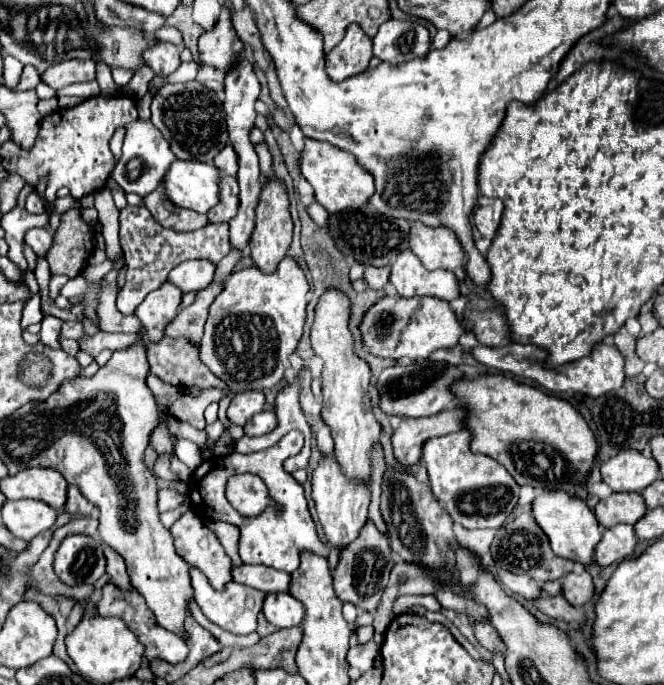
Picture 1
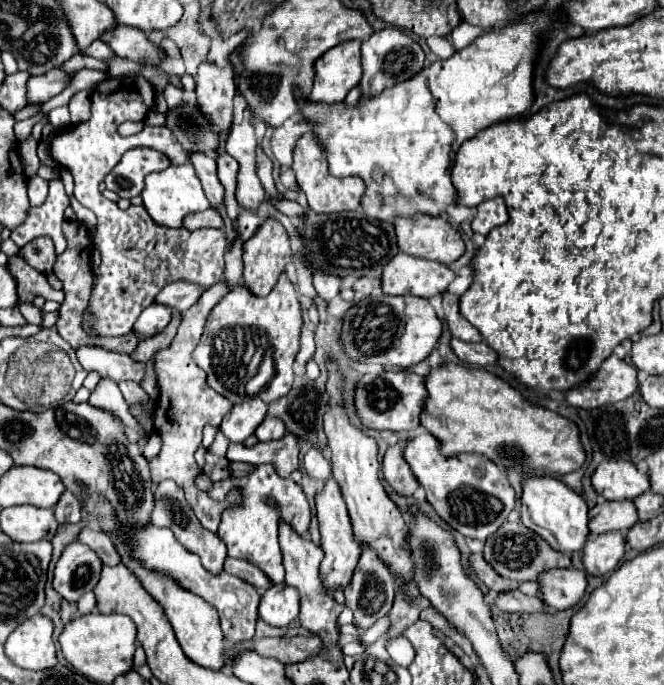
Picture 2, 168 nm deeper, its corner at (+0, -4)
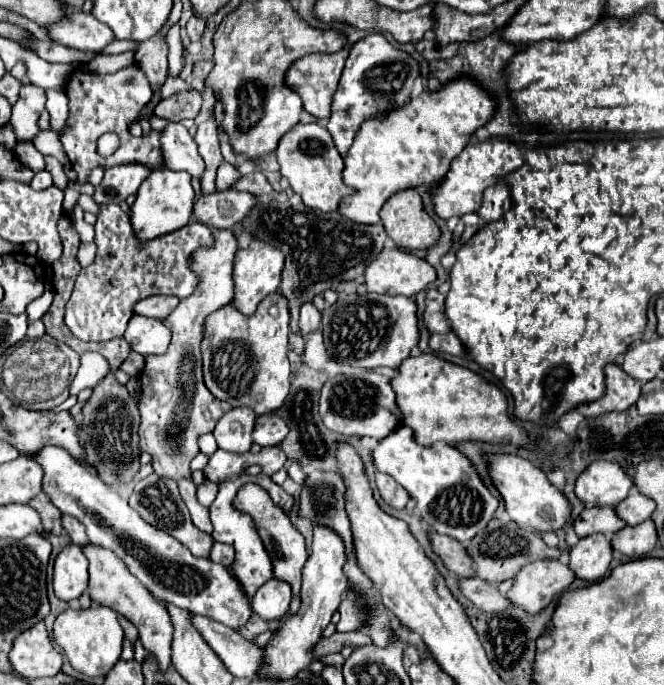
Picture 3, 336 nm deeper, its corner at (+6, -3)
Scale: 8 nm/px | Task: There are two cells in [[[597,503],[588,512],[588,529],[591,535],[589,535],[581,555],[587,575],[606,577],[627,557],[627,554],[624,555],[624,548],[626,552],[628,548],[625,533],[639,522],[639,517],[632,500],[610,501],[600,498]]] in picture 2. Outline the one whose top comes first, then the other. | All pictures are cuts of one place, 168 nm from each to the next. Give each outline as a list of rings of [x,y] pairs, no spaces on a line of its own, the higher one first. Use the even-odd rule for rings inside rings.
[[[600,498],[597,503],[588,512],[591,535],[613,531],[627,533],[639,522],[638,511],[632,500],[610,501]]]
[[[620,531],[589,535],[581,552],[587,575],[609,576],[627,557],[627,554],[624,555],[624,548],[627,552],[625,533]]]

